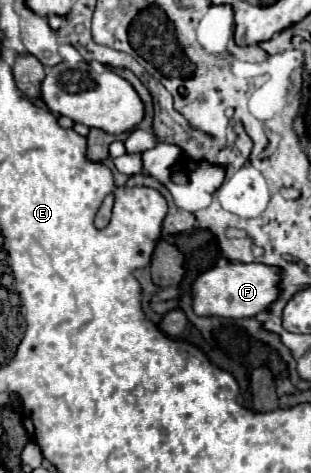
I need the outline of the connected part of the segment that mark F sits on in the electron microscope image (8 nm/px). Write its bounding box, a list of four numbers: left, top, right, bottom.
[194,257,282,319]

